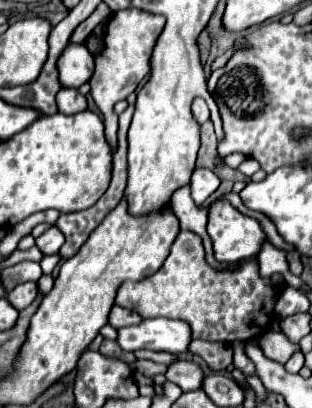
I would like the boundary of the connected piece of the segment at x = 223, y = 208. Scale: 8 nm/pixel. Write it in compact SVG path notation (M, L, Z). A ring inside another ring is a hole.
M217 201L209 209L207 233L213 241L217 261L257 259L267 235L261 223L243 215L227 201Z

